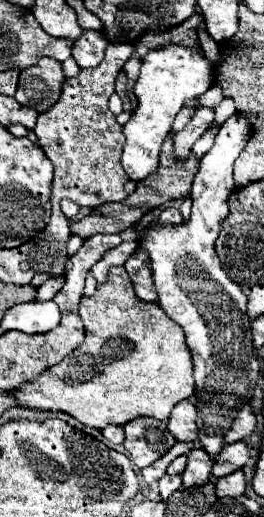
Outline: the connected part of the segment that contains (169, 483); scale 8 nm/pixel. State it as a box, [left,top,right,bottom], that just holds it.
[159,475,181,499]

